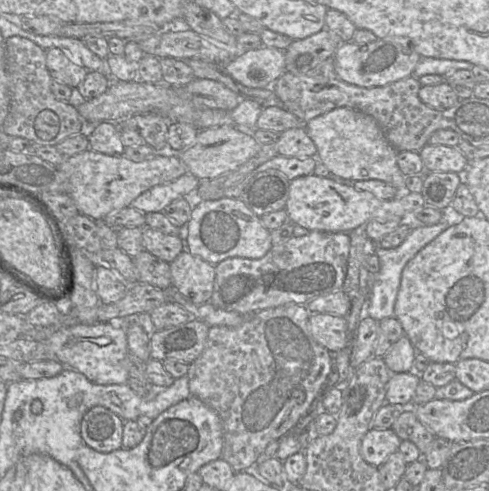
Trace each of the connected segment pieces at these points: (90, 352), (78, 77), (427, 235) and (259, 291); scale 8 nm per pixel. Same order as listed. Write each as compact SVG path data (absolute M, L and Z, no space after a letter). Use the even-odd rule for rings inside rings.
M139 313L139 314L135 314L135 315L131 316L131 317L129 317L128 320L123 320L122 322L97 323L97 324L82 324L82 323L78 323L78 324L71 325L71 326L67 326L67 327L62 327L62 328L59 328L58 330L56 330L54 333L52 333L45 341L48 344L48 346L52 349L52 351L54 352L56 360L61 362L65 367L74 369L74 370L82 373L91 382L93 382L95 384L100 384L100 385L124 384L124 383L127 383L127 381L128 381L128 379L130 377L129 376L129 372L128 372L128 367L127 367L128 345L127 345L127 335L126 335L125 321L135 321L150 336L155 331L157 331L155 326L154 326L154 324L153 324L153 322L152 322L152 320L151 320L150 313Z
M59 48L46 50L46 66L52 79L77 89L88 70L73 61Z
M451 204L442 213L442 220L438 224L432 226L416 226L405 241L396 248L384 249L376 245L375 254L379 258L380 270L369 276L369 298L365 300L364 316L369 316L377 321L394 316L395 302L401 283L402 272L406 264L442 232L450 226L460 223L465 218L465 216L454 211Z
M311 231L305 236L292 236L289 240L272 246L267 254L259 259L227 258L215 266L214 288L210 302L217 308L242 315L254 314L287 303L306 305L319 296L341 291L347 274L349 253L349 233Z

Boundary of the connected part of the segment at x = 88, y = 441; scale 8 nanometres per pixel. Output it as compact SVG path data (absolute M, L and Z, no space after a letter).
M95 406L81 421L81 437L85 445L101 453L122 448L124 420L111 410Z

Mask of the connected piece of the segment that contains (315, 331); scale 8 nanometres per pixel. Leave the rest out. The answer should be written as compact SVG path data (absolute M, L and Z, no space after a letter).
M328 313L311 314L309 331L314 340L332 354L349 347L349 332L345 317Z

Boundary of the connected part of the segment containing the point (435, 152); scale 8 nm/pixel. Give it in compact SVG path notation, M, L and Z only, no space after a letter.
M426 144L420 151L425 172L455 172L463 174L468 159L457 146Z

